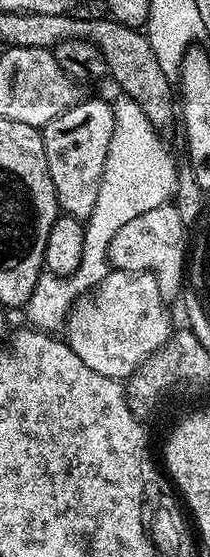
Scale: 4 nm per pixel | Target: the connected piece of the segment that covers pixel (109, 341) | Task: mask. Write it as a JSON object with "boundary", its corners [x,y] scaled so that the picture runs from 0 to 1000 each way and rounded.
{"boundary":[[[548,481],[471,504],[448,526],[343,549],[310,580],[310,612],[405,646],[405,661],[443,661],[481,675],[600,682],[710,637],[795,616],[824,583],[752,504],[733,490]]]}

